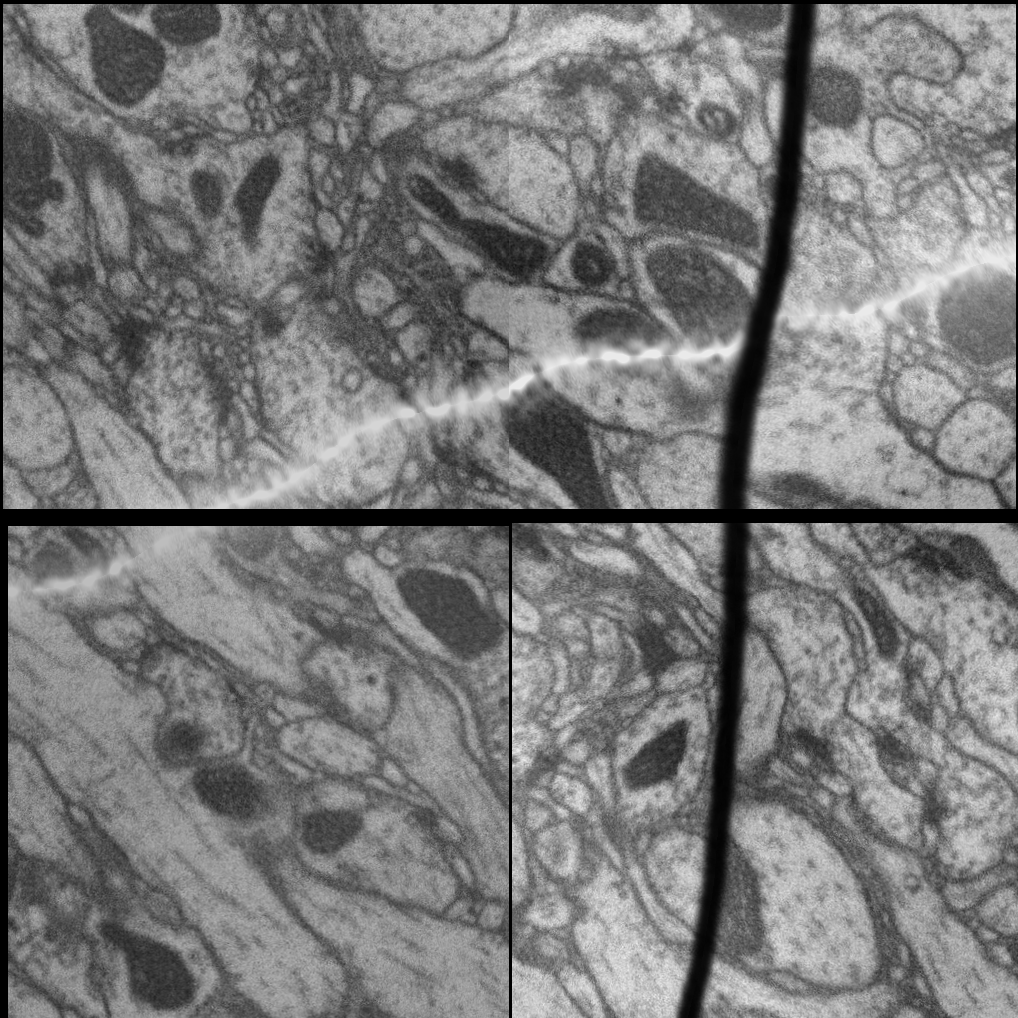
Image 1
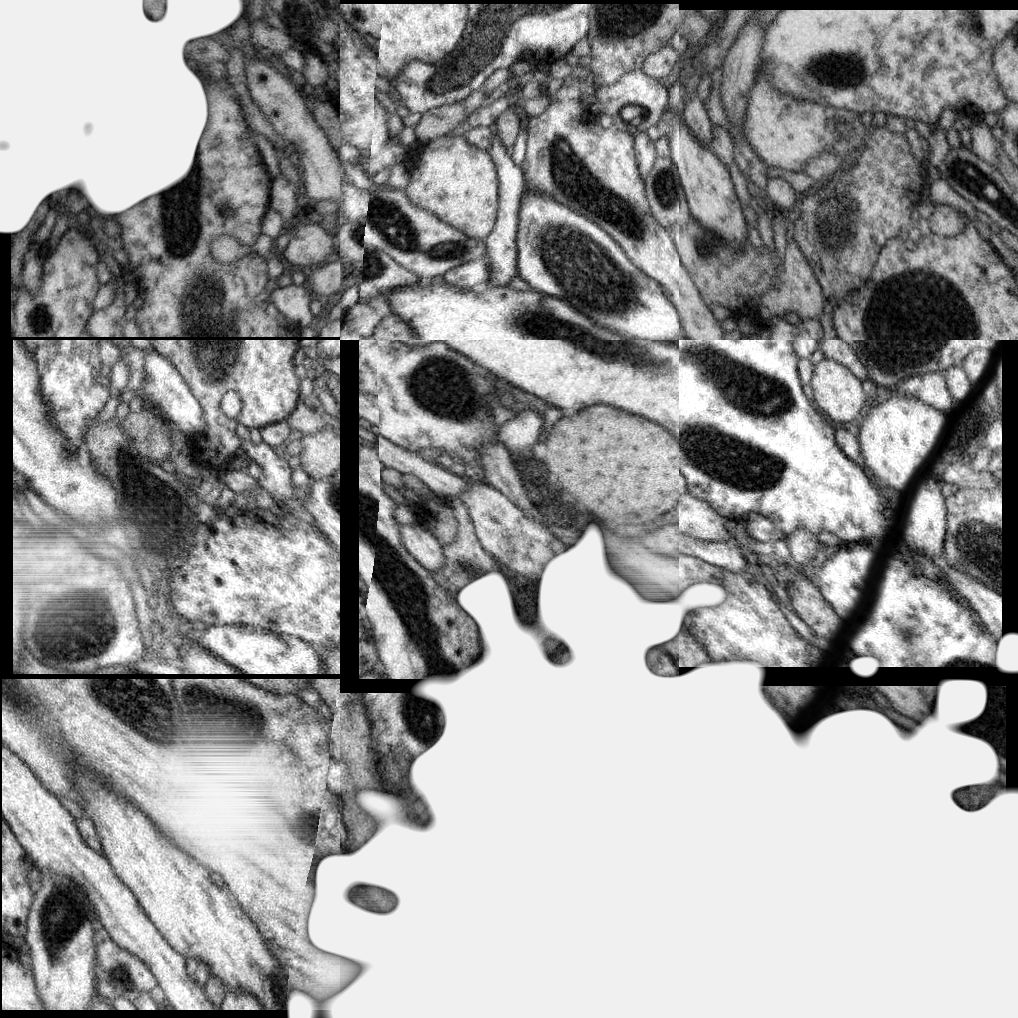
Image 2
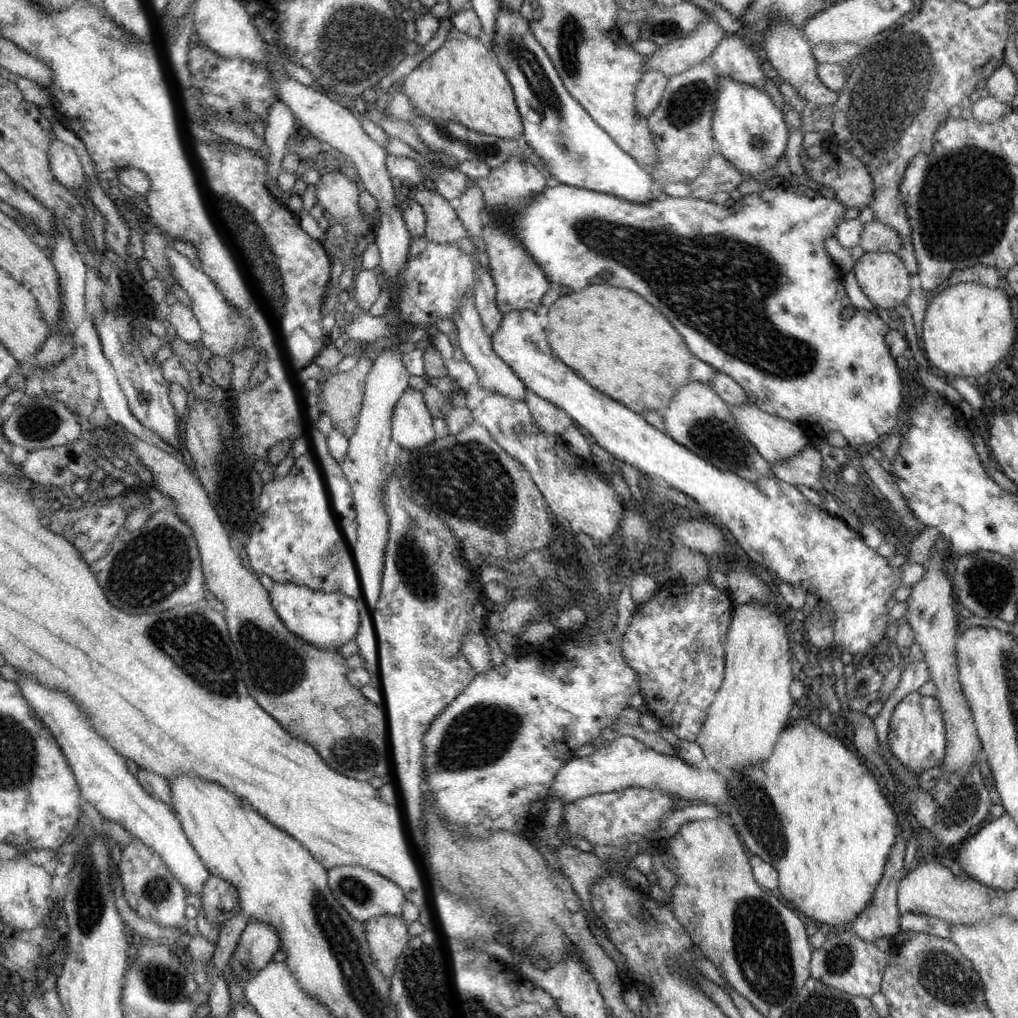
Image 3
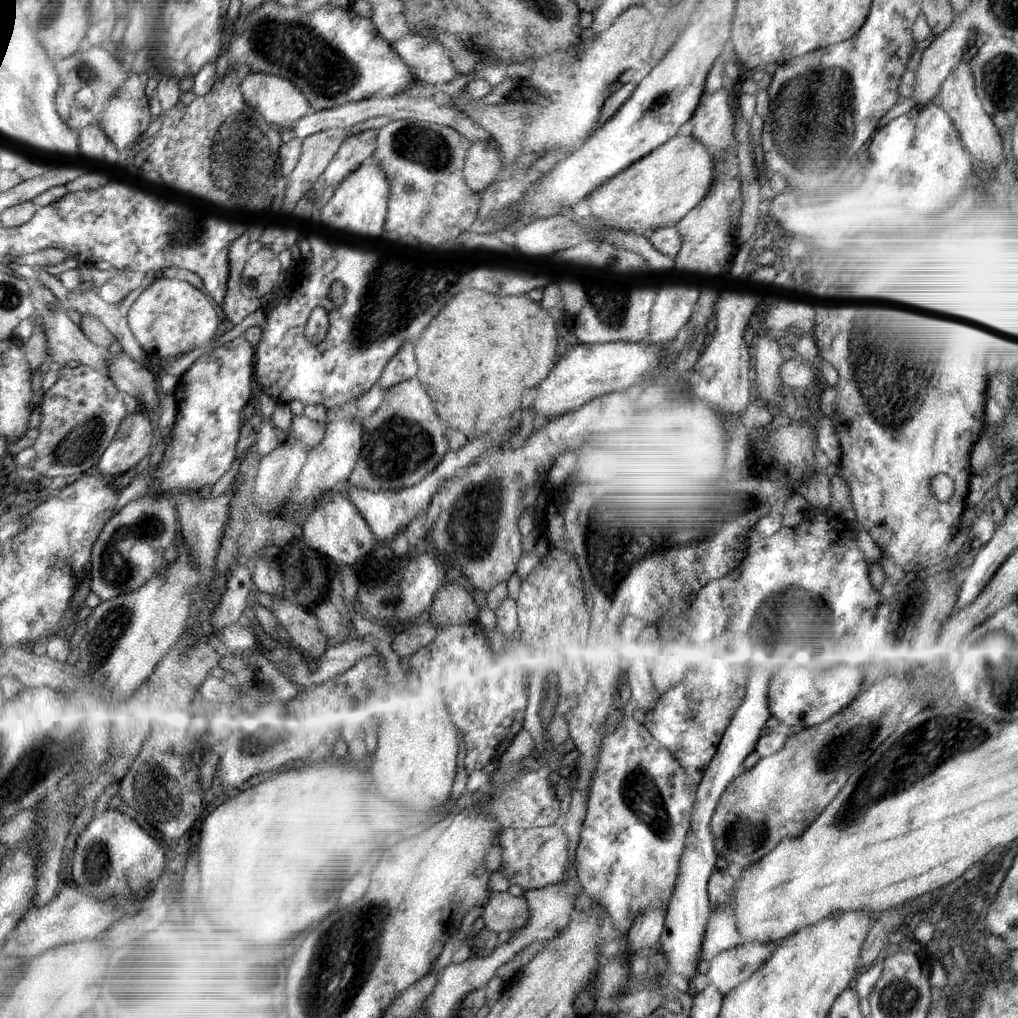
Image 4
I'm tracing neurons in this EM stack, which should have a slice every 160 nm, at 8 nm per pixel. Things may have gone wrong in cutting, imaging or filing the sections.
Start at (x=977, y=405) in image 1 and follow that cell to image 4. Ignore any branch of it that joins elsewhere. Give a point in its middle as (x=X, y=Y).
(x=170, y=317)

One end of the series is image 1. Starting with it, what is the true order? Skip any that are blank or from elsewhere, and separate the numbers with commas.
1, 2, 3, 4

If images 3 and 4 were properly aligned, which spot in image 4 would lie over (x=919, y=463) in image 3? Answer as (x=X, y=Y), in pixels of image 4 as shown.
(x=228, y=436)

